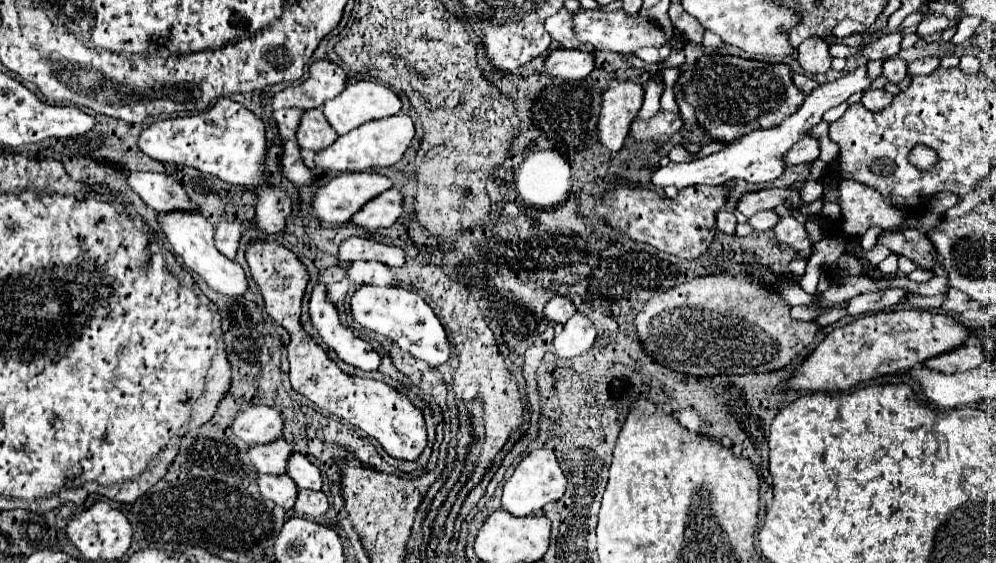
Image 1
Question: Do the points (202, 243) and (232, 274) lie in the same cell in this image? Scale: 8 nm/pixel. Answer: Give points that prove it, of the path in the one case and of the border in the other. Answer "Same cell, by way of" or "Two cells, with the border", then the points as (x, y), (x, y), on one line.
Same cell, by way of (224, 277)

